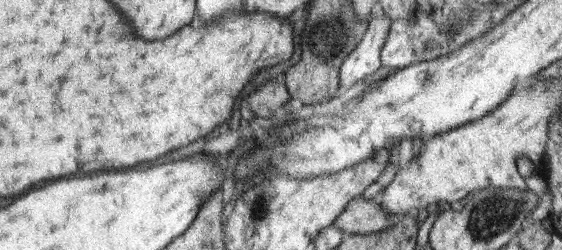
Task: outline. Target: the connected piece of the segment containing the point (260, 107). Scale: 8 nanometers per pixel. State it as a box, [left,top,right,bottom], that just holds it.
[247,81,290,118]

